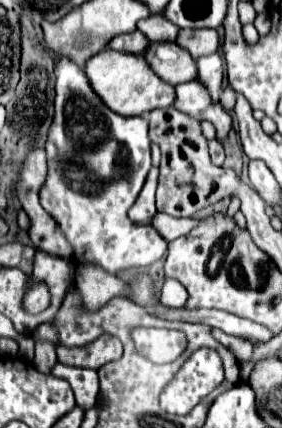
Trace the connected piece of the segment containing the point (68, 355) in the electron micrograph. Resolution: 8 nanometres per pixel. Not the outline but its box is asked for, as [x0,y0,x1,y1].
[57,334,123,370]

